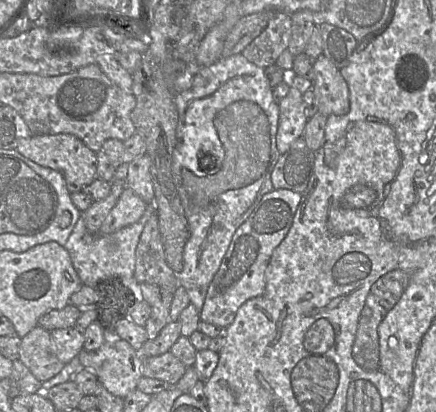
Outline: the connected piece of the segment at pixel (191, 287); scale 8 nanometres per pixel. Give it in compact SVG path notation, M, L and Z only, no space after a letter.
M235 54L200 68L197 74L207 80L206 86L188 89L175 96L178 125L172 173L189 225L189 238L183 251L183 269L178 274L178 281L200 314L209 285L233 235L261 198L273 190L271 174L280 154L276 146L279 105L273 100L273 89L265 77L264 68L249 62L242 54Z

